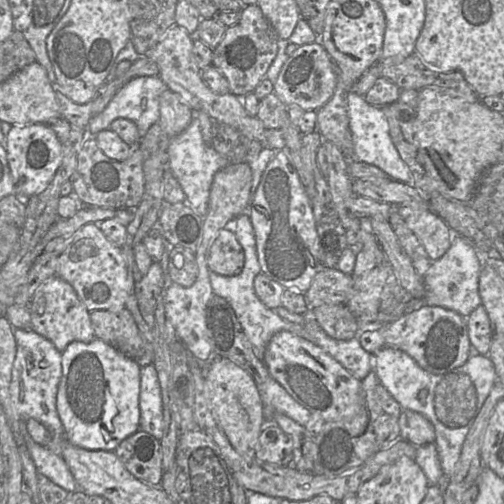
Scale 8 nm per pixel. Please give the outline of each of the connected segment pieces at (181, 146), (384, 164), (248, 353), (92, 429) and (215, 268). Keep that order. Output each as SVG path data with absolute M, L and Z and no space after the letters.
M196 116L182 133L172 138L168 153L169 170L184 191L186 203L196 214L204 218L209 208L210 188L214 176L219 170L228 166L231 161L203 140L200 121Z
M348 92L347 113L354 145L353 160L378 167L392 180L411 184L411 171L407 164L401 159L391 140L384 108L370 105L365 101L364 96Z
M213 295L206 308L206 324L214 354L244 369L256 385L263 384L264 379L271 377L227 299Z
M99 338L88 343L71 342L62 351L61 362L62 376L58 385L56 408L68 441L88 450L113 452L122 440L140 430L141 366L137 362Z
M226 228L221 229L209 250L209 269L219 275L235 276L242 272L244 262L244 249L235 233Z

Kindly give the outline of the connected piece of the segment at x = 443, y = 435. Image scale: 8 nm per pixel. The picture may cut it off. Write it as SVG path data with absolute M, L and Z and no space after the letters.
M383 347L373 354L373 371L379 382L399 402L403 409L424 415L434 426L435 444L445 476L451 477L459 461L463 442L498 381L493 362L487 355L472 353L460 367L445 374L428 372L404 351Z

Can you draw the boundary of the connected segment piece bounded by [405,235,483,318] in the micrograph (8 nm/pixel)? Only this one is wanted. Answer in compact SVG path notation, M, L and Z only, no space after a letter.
M454 235L446 253L441 258L434 260L423 275L425 296L423 298L409 297L405 305L405 313L429 305L444 307L467 318L475 308L481 305L478 287L482 267L483 257L474 245L465 238Z

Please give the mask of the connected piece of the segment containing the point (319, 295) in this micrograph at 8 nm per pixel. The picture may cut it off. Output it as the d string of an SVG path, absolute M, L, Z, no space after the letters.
M321 268L315 275L310 288L304 292L310 308L323 304L345 304L353 287L351 275L335 268Z

